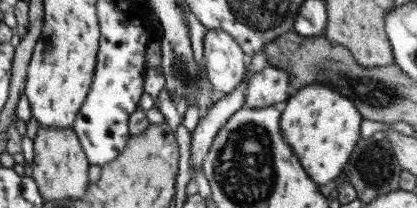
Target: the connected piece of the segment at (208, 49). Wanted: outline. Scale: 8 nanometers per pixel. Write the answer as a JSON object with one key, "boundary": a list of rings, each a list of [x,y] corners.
{"boundary":[[[206,29],[202,59],[212,89],[219,93],[233,92],[247,75],[247,55],[223,30]]]}

